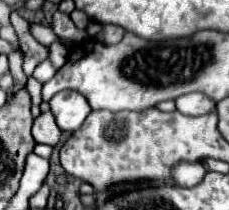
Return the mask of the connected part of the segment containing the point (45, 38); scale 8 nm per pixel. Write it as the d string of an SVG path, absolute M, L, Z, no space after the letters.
M32 24L32 36L40 42L40 44L44 44L44 46L52 46L54 42L62 42L62 44L68 44L66 40L60 40L48 26L42 26L42 24Z

